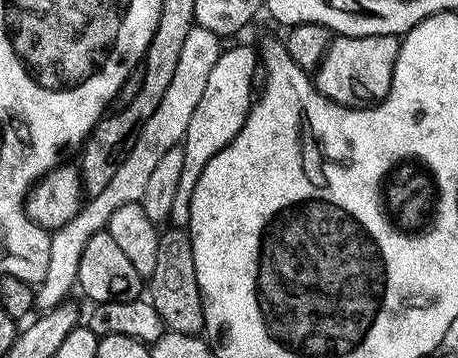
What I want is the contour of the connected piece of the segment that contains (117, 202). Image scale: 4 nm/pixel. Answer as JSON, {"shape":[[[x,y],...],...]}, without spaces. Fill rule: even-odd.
{"shape":[[[194,25],[193,30],[187,32],[183,52],[179,52],[179,64],[175,67],[175,76],[171,76],[171,84],[167,84],[167,92],[163,92],[159,108],[155,108],[155,112],[151,112],[149,119],[142,124],[141,130],[137,133],[135,148],[127,152],[115,176],[107,180],[107,188],[92,195],[82,205],[81,211],[71,220],[67,220],[67,224],[63,224],[63,228],[50,233],[51,260],[47,260],[47,276],[43,276],[43,280],[35,290],[35,306],[38,311],[53,310],[72,295],[69,293],[77,286],[79,259],[83,256],[83,248],[87,248],[87,240],[91,240],[91,236],[95,236],[100,230],[106,229],[111,215],[119,208],[123,208],[123,204],[140,202],[151,172],[159,165],[159,159],[170,148],[182,145],[191,116],[194,115],[194,109],[206,89],[211,68],[222,54],[221,42],[219,35],[207,32],[207,28],[202,26]]]}

